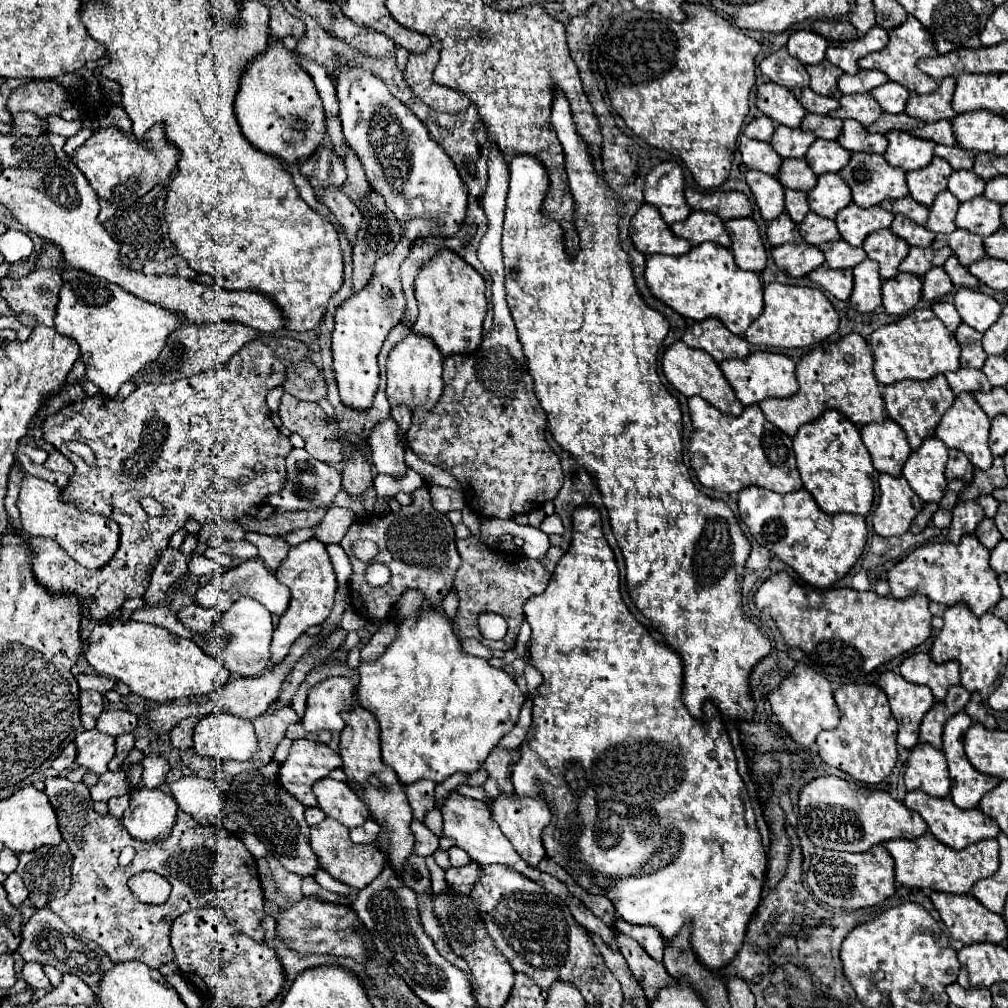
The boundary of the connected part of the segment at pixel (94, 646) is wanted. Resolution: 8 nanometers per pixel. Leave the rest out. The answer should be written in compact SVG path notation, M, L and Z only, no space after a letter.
M141 621L101 623L91 631L85 657L101 673L125 683L135 695L165 703L193 695L207 695L221 689L231 673L219 659L207 655L195 641L173 635L165 627Z

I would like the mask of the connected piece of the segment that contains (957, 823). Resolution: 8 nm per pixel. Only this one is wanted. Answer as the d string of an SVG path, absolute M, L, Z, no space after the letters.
M909 791L905 801L903 801L909 809L917 811L925 823L929 825L931 833L945 845L953 847L953 849L963 849L975 841L981 841L981 839L989 839L989 837L997 837L999 833L999 825L991 819L991 817L985 817L979 809L959 809L953 801L949 799L935 799L935 797L929 797L925 791Z

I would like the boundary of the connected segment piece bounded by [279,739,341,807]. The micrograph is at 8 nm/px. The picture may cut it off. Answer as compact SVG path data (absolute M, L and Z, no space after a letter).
M297 739L293 741L289 757L281 763L279 781L305 807L315 807L317 799L311 787L315 781L327 777L335 767L341 767L341 755L329 745Z

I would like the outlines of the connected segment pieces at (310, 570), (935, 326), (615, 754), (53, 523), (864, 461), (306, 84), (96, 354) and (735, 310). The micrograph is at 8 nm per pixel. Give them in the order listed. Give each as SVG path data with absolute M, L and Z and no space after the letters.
M309 539L291 547L289 555L283 559L275 575L283 585L291 589L291 603L287 611L281 615L279 625L275 627L273 643L271 643L271 663L279 663L281 659L285 659L295 639L299 639L309 627L321 625L329 617L333 609L333 601L335 601L335 591L337 591L337 577L335 577L329 553L325 545L317 539Z
M915 309L897 323L889 323L871 333L869 345L875 357L875 377L889 385L901 379L931 379L937 373L959 369L959 345L953 333L935 317L931 309Z
M581 505L581 509L573 513L571 547L559 559L547 589L525 603L525 615L527 615L525 619L533 629L529 641L531 663L543 673L543 683L533 693L533 731L529 733L525 747L521 747L521 761L513 765L511 779L517 795L535 795L539 791L545 793L545 799L553 813L551 823L543 831L543 845L547 855L557 865L561 865L583 889L587 889L593 895L609 897L621 919L635 925L655 925L661 931L663 939L675 937L677 931L687 923L687 919L691 919L693 923L691 945L697 959L709 969L719 969L727 965L741 949L747 923L761 901L761 887L767 869L767 853L761 843L755 809L747 793L747 785L737 771L735 747L729 739L721 713L713 703L707 701L703 707L703 717L701 719L691 717L681 699L683 661L679 653L675 653L667 645L657 643L649 635L647 627L643 627L623 603L619 591L619 569L615 563L615 555L601 531L601 513L593 509L593 505Z
M25 475L17 507L21 511L21 523L27 535L31 537L41 535L57 541L65 549L65 553L71 555L83 567L101 569L101 565L111 561L119 549L119 525L113 519L99 513L79 511L71 501L65 501L63 489L49 481Z
M825 411L817 421L801 425L793 437L797 469L803 487L815 497L817 505L829 513L867 515L873 505L873 461L865 449L859 429L839 411Z
M269 39L269 45L241 73L235 115L247 141L289 163L315 153L325 135L325 111L315 83L297 63L281 39Z
M83 273L81 279L65 281L55 317L55 329L79 343L87 379L97 383L109 397L115 397L123 383L141 375L143 369L159 357L165 341L169 341L179 323L183 321L177 313L167 313L161 305L141 301L119 285L89 273Z
M713 243L695 245L689 253L679 257L649 255L645 281L657 299L683 317L691 317L695 321L715 317L735 335L743 335L763 309L763 283L759 273L737 269L733 253L727 247Z

